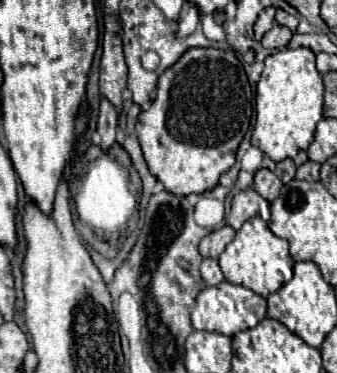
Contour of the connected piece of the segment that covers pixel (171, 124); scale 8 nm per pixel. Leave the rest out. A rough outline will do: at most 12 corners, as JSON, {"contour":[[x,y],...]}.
{"contour":[[187,49],[139,113],[149,171],[205,193],[235,165],[251,87],[225,49]]}

